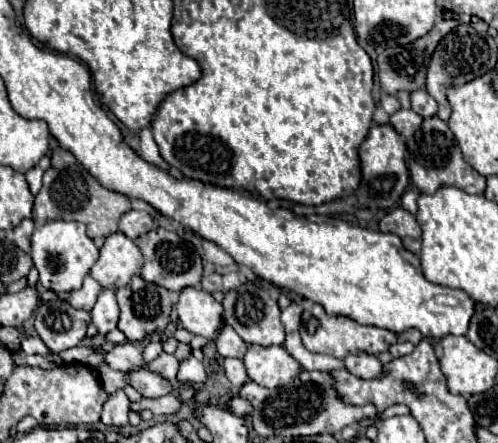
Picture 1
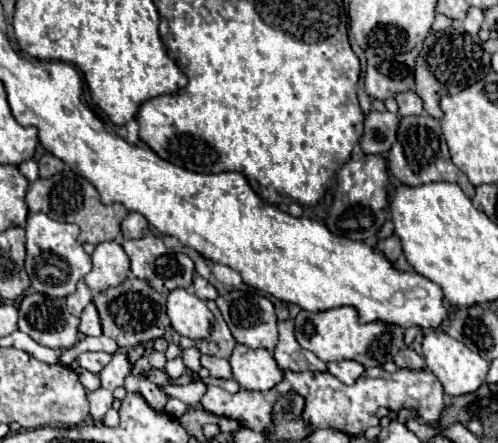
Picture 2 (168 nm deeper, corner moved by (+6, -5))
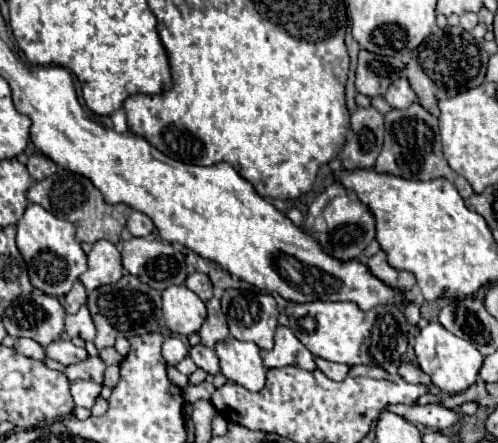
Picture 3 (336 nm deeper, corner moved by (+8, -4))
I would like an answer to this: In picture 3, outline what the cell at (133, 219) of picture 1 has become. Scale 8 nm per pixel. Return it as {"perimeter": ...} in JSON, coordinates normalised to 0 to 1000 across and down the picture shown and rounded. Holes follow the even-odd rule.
{"perimeter":[[[265,476],[261,490],[257,490],[257,521],[269,530],[269,535],[297,535],[305,530],[309,521],[309,503],[297,485],[281,481],[281,476]]]}

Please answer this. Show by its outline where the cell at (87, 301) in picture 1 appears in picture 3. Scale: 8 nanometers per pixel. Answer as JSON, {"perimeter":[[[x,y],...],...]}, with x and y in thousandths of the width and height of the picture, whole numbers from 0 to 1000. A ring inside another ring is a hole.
{"perimeter":[[[153,634],[145,657],[129,666],[129,698],[133,707],[153,707],[169,684],[173,684],[173,652],[161,634]]]}

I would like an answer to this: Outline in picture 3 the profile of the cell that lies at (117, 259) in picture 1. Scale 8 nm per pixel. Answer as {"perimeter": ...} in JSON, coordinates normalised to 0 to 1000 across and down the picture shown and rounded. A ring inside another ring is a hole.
{"perimeter":[[[193,544],[177,571],[177,612],[161,621],[161,634],[173,652],[193,652],[217,639],[237,639],[249,621],[241,603],[241,567],[221,544]]]}

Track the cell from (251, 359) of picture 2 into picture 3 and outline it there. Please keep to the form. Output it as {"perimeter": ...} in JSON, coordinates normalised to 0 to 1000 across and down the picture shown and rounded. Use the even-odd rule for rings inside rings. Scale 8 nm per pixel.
{"perimeter":[[[458,761],[430,779],[442,810],[442,842],[498,883],[522,883],[534,860],[534,828],[526,824],[522,788],[510,774]]]}

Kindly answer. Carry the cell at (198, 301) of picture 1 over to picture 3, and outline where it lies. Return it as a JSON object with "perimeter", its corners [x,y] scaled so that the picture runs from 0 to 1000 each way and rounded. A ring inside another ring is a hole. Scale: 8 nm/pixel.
{"perimeter":[[[353,643],[353,648],[329,652],[325,707],[329,707],[333,738],[345,752],[386,756],[402,747],[410,729],[414,693],[410,693],[410,679],[373,643]]]}

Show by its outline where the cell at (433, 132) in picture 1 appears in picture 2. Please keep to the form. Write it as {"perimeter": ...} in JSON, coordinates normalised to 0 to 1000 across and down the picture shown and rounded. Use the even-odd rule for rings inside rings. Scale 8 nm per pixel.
{"perimeter":[[[863,257],[803,266],[799,312],[779,343],[779,370],[783,388],[815,420],[843,420],[863,411],[916,411],[936,433],[936,442],[952,442],[952,420],[940,411],[936,393],[920,384],[904,361],[884,275],[871,271]]]}

